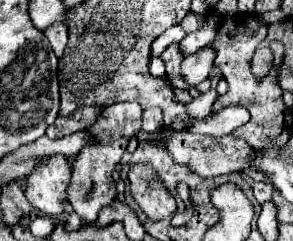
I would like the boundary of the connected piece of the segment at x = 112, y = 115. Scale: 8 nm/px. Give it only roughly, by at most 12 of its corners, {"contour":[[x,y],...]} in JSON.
{"contour":[[142,106],[104,108],[98,144],[72,166],[68,200],[90,224],[114,202],[112,174],[142,126]]}

